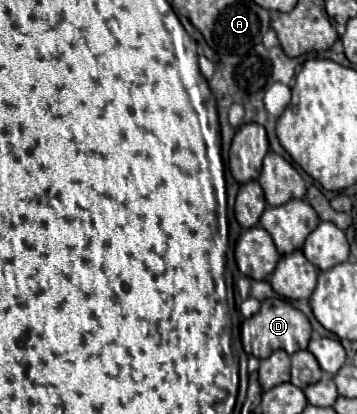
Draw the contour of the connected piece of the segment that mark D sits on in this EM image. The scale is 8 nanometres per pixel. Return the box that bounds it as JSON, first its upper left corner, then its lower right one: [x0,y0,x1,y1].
[242,298,310,358]

